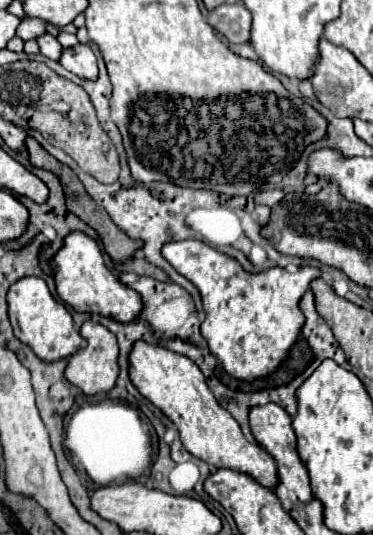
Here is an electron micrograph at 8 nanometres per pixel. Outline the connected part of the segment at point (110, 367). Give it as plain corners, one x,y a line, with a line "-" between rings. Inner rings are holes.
86,320
80,326
80,336
86,340
86,346
80,348
78,352
74,352
66,362
66,370
64,376
70,384
74,384
76,388
80,388
84,394
94,396
98,392
108,392
118,376
118,344
116,344
116,336
112,332
108,332
102,324
94,322
94,320

